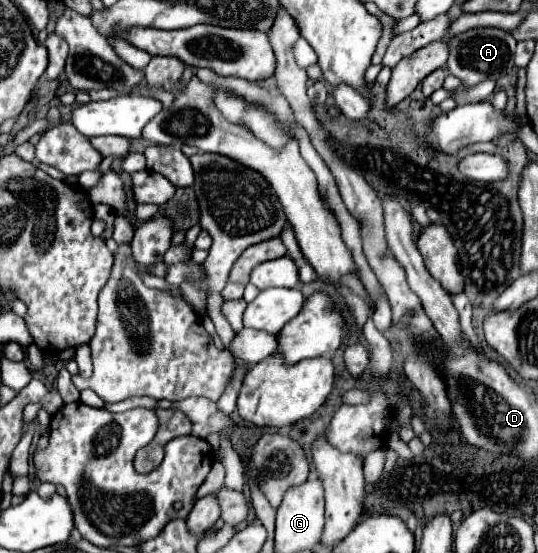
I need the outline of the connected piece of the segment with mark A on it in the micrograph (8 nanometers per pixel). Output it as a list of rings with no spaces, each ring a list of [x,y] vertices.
[[[470,29],[450,41],[448,71],[462,81],[464,87],[474,87],[484,79],[500,79],[514,67],[516,39],[502,29]]]

